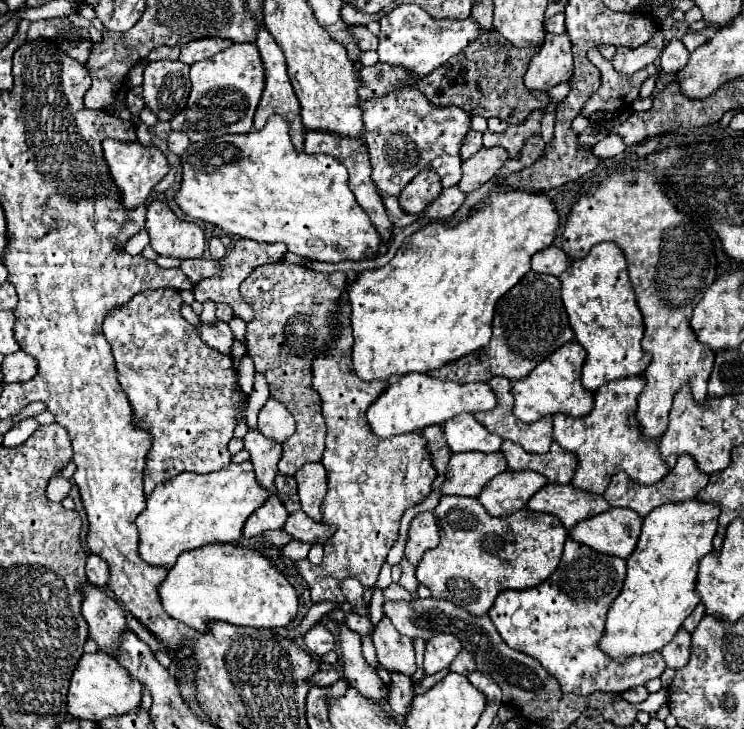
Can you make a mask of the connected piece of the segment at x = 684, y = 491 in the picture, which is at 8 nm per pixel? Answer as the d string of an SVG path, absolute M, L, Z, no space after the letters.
M683 454L675 468L665 476L661 478L657 484L651 484L651 486L639 486L637 482L631 482L631 478L627 478L625 472L619 472L615 474L615 478L611 478L603 498L611 504L611 506L625 506L625 508L631 508L635 510L639 516L647 516L653 508L661 506L661 504L667 504L667 502L683 502L683 500L689 500L689 498L695 498L699 494L699 490L703 490L703 486L707 486L709 482L709 476L705 472L701 472L695 464L695 460L689 456L689 454Z

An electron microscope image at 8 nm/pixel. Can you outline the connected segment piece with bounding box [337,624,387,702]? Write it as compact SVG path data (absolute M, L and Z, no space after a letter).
M337 624L337 632L341 646L341 666L349 686L359 690L359 694L363 694L367 700L387 700L387 686L361 654L361 636L349 630L345 624Z

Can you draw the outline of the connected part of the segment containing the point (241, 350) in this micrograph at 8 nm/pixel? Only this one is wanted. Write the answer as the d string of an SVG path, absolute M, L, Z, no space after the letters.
M237 339L234 340L231 356L233 361L233 368L235 368L235 376L237 376L237 384L239 384L239 372L237 372L237 368L239 368L239 362L241 362L241 358L246 354L246 348L243 346Z

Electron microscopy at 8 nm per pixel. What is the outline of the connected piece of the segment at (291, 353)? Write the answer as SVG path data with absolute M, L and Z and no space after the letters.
M275 262L275 264L265 264L255 268L241 284L241 296L245 298L247 304L255 310L255 320L247 324L247 346L249 354L255 362L255 370L263 372L271 390L271 396L277 398L287 406L287 410L293 414L297 422L297 430L287 442L283 442L282 457L278 463L278 471L285 476L293 476L303 464L307 462L319 462L325 450L325 422L321 414L321 398L311 386L311 362L313 358L321 352L325 342L329 342L333 336L333 314L339 302L339 294L345 290L347 278L343 272L317 272L309 270L297 264L287 264L287 262Z

